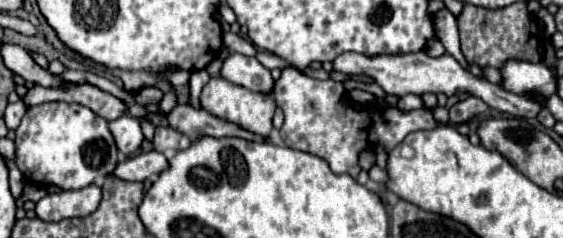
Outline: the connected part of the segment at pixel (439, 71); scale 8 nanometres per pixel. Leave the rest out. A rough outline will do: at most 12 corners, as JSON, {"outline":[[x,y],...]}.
{"outline":[[342,52],[336,72],[372,76],[386,94],[476,96],[536,118],[544,104],[464,70],[450,54]]}

